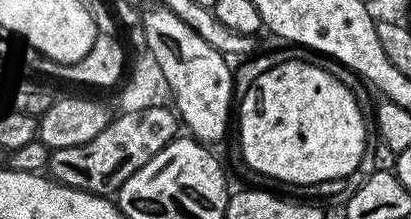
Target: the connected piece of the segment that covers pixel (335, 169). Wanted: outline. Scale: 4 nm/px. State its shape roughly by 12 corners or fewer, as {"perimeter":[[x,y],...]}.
{"perimeter":[[276,61],[238,103],[248,168],[306,188],[369,143],[344,79]]}

